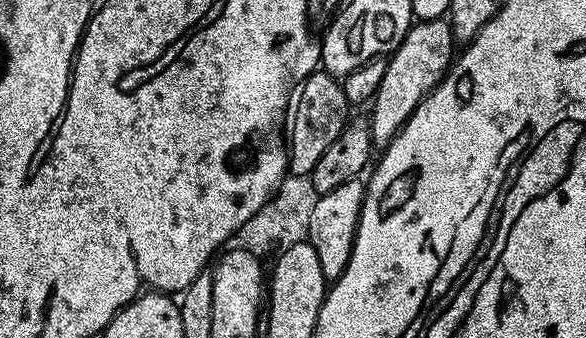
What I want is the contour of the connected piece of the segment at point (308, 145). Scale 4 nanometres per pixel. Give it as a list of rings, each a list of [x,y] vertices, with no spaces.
[[[312,71],[300,85],[300,93],[293,92],[288,98],[286,118],[288,117],[288,159],[287,172],[294,176],[311,177],[314,167],[318,167],[318,159],[326,152],[326,147],[338,139],[344,126],[350,120],[350,106],[344,86],[337,78],[323,71]]]

